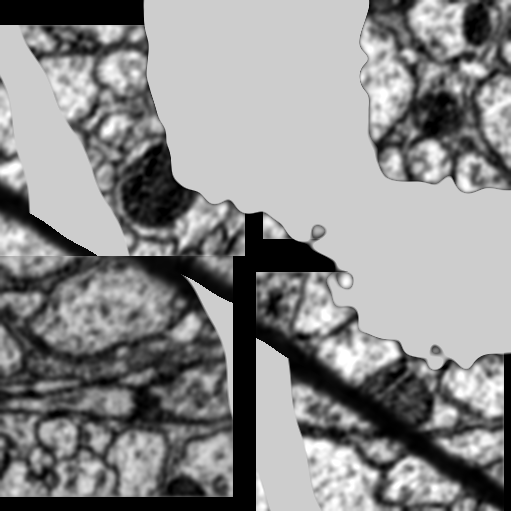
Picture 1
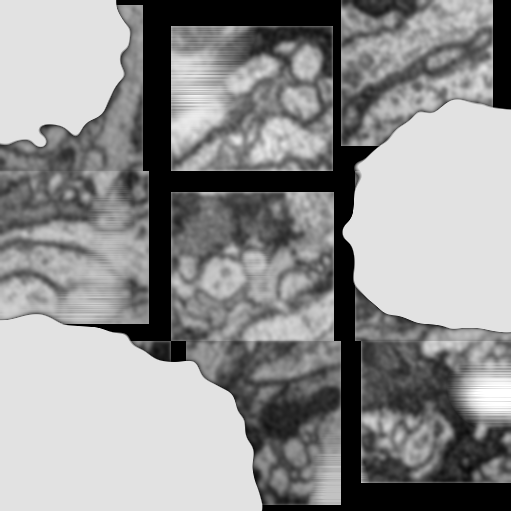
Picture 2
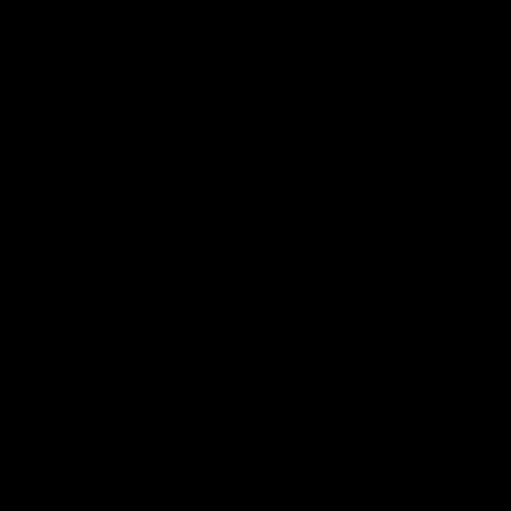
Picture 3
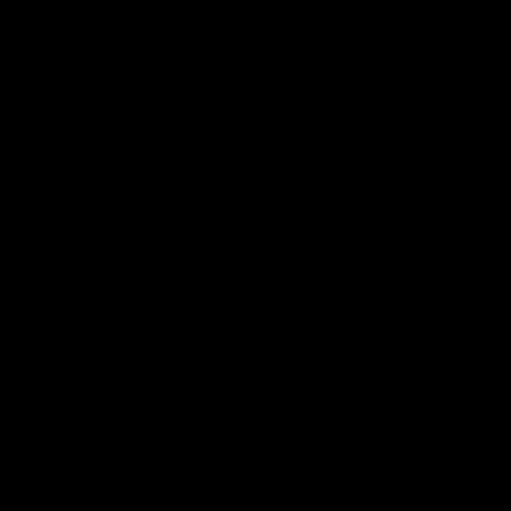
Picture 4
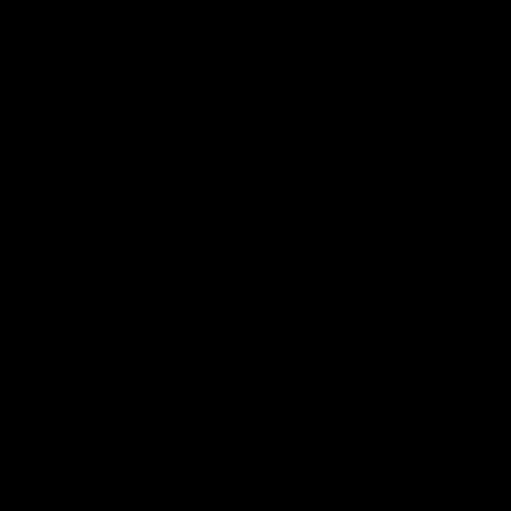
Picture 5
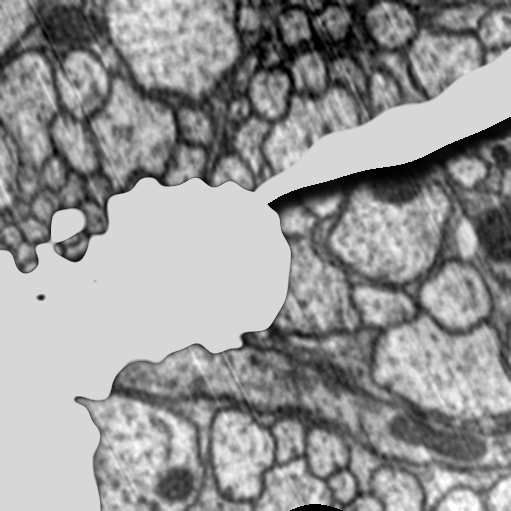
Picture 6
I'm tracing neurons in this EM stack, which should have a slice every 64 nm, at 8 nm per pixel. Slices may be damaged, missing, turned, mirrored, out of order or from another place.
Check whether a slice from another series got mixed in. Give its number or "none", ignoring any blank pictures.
2

